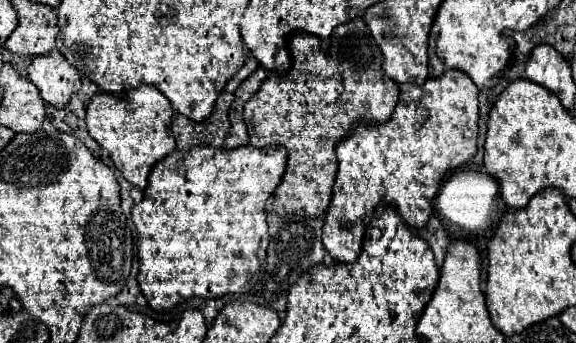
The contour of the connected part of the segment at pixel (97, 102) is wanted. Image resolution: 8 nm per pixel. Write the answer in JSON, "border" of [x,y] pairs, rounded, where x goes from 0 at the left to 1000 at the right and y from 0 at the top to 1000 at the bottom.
{"border":[[[243,248],[222,265],[212,289],[191,271],[174,271],[149,318],[149,364],[156,399],[191,446],[191,464],[215,510],[215,522],[247,557],[257,534],[264,487],[295,452],[295,440],[302,440],[302,399],[295,388],[299,341],[302,318],[295,312],[295,294],[257,248]]]}

